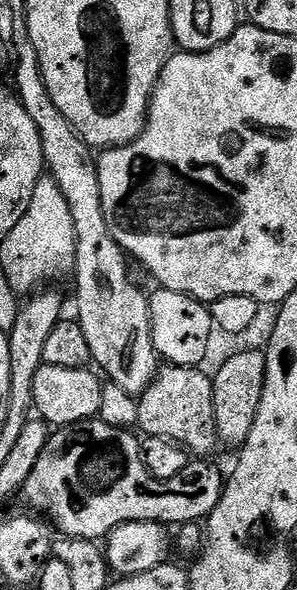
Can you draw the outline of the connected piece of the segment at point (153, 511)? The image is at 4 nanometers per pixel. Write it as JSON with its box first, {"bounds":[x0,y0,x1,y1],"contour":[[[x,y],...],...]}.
{"bounds":[23,419,223,542],"contour":[[[99,419],[80,421],[58,428],[39,455],[39,463],[31,471],[23,490],[26,497],[55,526],[58,534],[100,542],[120,525],[136,521],[154,521],[166,527],[180,527],[193,522],[204,522],[209,512],[217,506],[223,488],[223,473],[205,459],[194,460],[175,479],[159,479],[147,471],[141,454],[143,441],[136,432],[111,427]]]}

